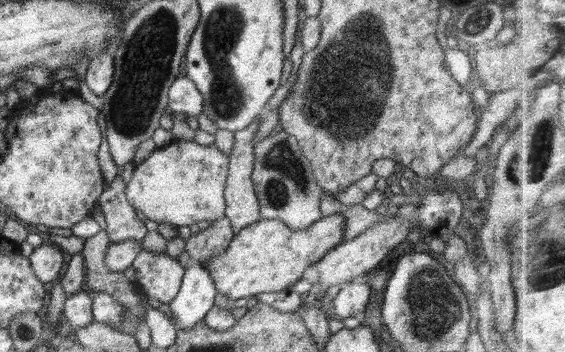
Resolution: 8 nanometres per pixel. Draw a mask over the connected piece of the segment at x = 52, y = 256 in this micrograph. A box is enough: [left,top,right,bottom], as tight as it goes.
[27,241,64,285]

